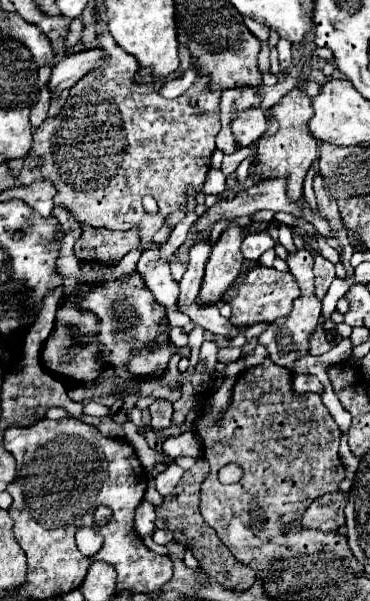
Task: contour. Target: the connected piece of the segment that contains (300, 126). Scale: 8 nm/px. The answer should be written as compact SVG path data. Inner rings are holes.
M300 88L290 90L278 104L274 104L268 114L278 122L278 132L274 136L264 136L256 142L258 164L256 170L262 172L262 178L286 178L288 180L288 198L302 200L302 182L310 164L318 158L318 140L306 132L306 120L314 116L310 108L310 98Z

